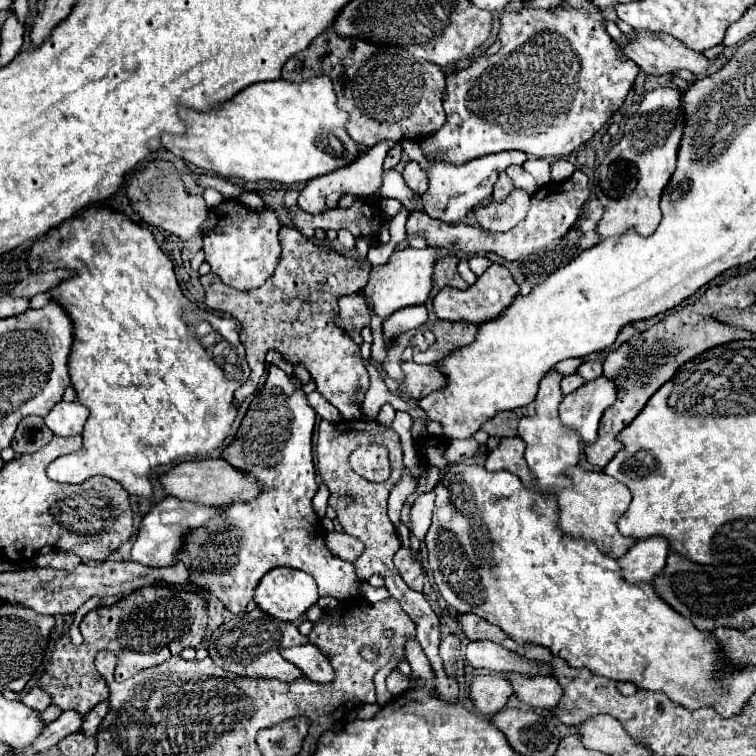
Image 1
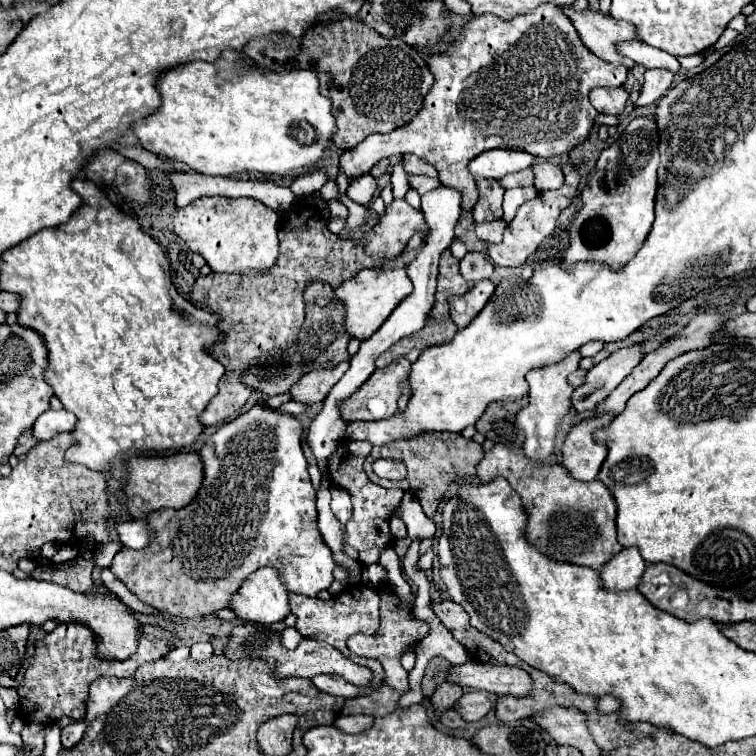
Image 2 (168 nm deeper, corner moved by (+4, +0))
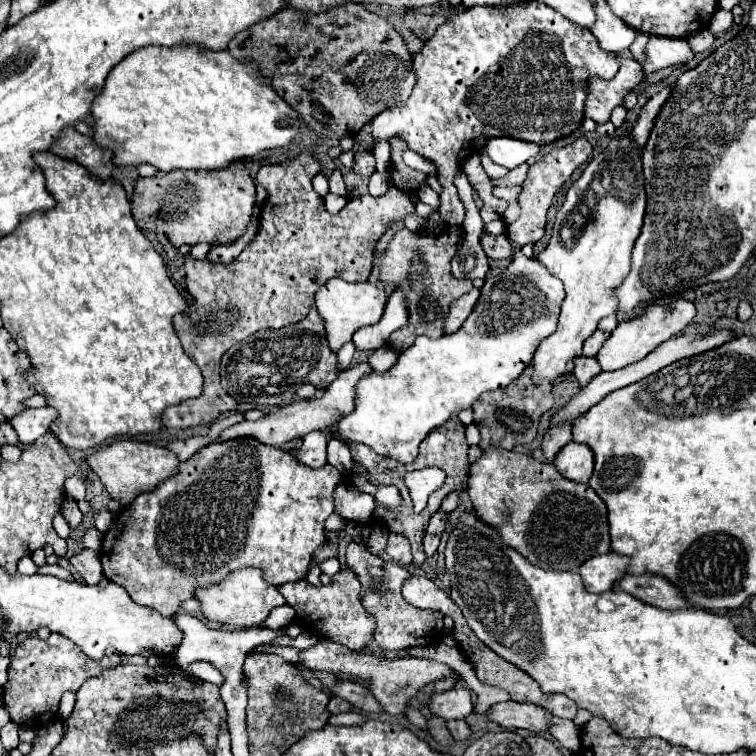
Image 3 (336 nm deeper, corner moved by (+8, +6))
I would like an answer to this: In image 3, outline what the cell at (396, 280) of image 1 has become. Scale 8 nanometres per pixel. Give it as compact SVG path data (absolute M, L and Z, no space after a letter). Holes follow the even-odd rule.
M340 278L328 280L318 292L316 292L316 310L324 320L324 332L328 338L328 346L332 352L338 352L346 342L352 340L352 334L362 328L376 324L384 314L386 304L386 292L380 286L374 286L370 282L350 284Z

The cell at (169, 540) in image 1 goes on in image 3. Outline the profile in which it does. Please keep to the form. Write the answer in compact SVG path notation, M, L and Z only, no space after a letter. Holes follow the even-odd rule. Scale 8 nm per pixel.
M100 510L100 512L94 514L94 526L104 534L104 532L110 528L110 524L112 524L114 518L116 518L114 514L110 514L110 512L106 512L106 510Z

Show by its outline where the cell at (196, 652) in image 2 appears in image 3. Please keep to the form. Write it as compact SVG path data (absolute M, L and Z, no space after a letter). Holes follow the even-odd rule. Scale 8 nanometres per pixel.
M192 662L188 668L186 668L188 674L200 678L200 680L208 680L216 686L222 686L224 684L224 676L220 670L216 670L210 662Z

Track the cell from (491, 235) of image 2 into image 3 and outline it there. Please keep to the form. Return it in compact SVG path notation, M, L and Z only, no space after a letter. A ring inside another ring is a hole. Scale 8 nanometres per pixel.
M504 234L500 236L482 236L482 248L488 254L488 258L496 260L512 260L512 248Z

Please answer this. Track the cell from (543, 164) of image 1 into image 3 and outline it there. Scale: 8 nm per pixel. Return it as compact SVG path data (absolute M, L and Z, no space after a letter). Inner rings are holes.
M478 152L478 156L480 156L480 162L482 162L482 168L486 170L486 174L490 176L490 178L502 178L502 176L506 176L508 174L508 170L506 168L502 168L502 166L498 166L498 164L494 164L484 152Z

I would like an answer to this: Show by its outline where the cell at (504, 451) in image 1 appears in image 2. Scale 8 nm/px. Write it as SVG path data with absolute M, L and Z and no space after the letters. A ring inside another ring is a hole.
M496 444L476 468L482 482L504 476L520 494L528 512L526 538L544 554L562 562L592 566L600 570L614 554L622 550L616 538L616 500L600 480L580 482L572 478L562 464L538 464L524 456L522 448Z

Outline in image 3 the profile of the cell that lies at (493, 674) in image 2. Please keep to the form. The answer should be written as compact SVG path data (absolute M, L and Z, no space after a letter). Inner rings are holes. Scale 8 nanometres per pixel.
M320 640L314 648L302 650L300 656L302 656L302 664L310 670L322 670L330 674L350 674L350 676L368 680L368 690L372 690L372 694L382 704L382 708L392 716L406 716L406 706L410 698L418 692L418 688L452 674L452 670L446 664L436 660L422 660L422 658L410 658L410 656L388 660L386 656L352 652L346 646L336 644L332 640Z

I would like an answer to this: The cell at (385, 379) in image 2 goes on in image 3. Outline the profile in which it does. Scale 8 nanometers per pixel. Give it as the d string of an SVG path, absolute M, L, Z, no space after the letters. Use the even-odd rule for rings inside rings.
M368 362L356 364L356 366L340 372L338 378L330 384L330 388L318 400L296 400L296 402L292 402L292 404L288 404L288 406L284 406L276 412L270 412L270 414L262 416L256 422L242 420L242 422L226 428L224 432L220 432L220 436L216 440L224 442L224 440L234 440L234 438L254 438L254 440L258 440L266 446L282 448L286 442L290 442L294 438L304 438L304 434L308 434L316 428L318 430L328 430L334 420L340 420L340 418L344 418L346 414L350 414L354 410L354 386L368 372L370 372Z

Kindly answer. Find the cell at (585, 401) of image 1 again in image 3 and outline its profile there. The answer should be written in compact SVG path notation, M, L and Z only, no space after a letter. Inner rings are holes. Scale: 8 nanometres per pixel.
M676 300L676 308L664 308L662 304L646 306L646 310L640 316L624 320L612 330L610 338L604 342L602 350L598 352L598 362L600 362L602 370L610 372L610 370L618 370L618 368L624 368L628 364L640 362L656 346L660 346L662 342L666 342L672 336L678 336L692 322L694 316L696 316L696 308L688 300Z

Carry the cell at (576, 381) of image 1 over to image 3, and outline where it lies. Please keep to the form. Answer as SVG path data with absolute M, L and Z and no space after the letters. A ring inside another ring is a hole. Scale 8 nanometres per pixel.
M578 356L576 360L574 360L574 376L576 376L576 380L580 382L580 386L584 388L594 376L598 376L600 374L600 364L596 362L596 358L592 356L592 358L588 358L588 356Z

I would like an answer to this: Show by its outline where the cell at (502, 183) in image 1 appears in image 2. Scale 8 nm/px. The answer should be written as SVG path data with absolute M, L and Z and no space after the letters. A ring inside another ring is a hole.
M478 180L478 202L472 210L476 222L502 218L504 188L498 180Z

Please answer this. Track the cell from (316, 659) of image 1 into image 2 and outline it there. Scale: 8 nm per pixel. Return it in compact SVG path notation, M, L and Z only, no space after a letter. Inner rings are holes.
M320 674L316 678L312 678L312 684L328 694L334 696L344 696L344 698L356 698L358 696L358 688L352 686L350 682L342 680L340 676L330 676L330 674Z

